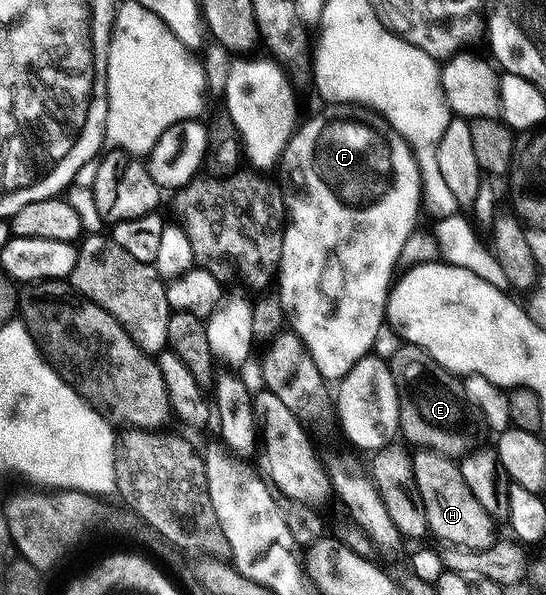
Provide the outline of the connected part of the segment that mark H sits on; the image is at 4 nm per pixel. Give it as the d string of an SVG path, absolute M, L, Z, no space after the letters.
M419 450L412 455L415 490L421 498L427 519L427 532L442 542L471 548L485 548L497 539L497 522L477 502L465 478L461 478L458 463L452 457Z

